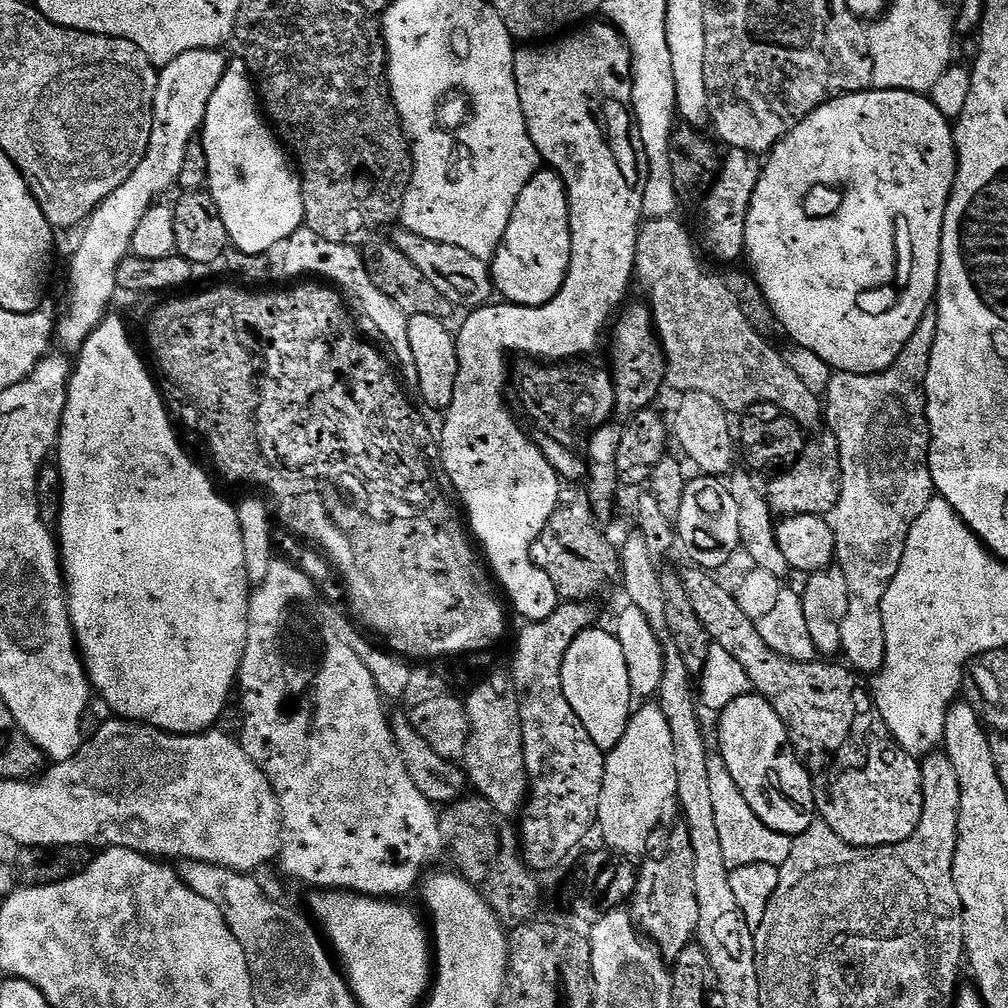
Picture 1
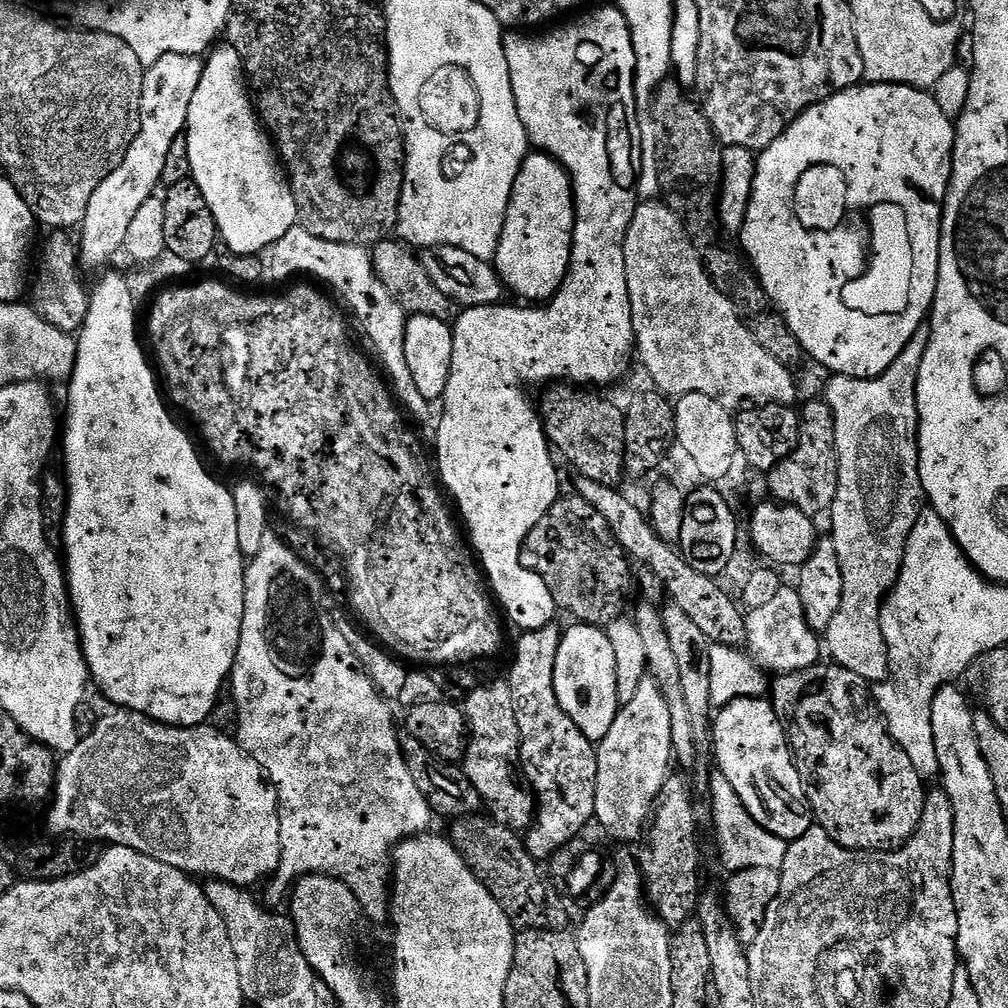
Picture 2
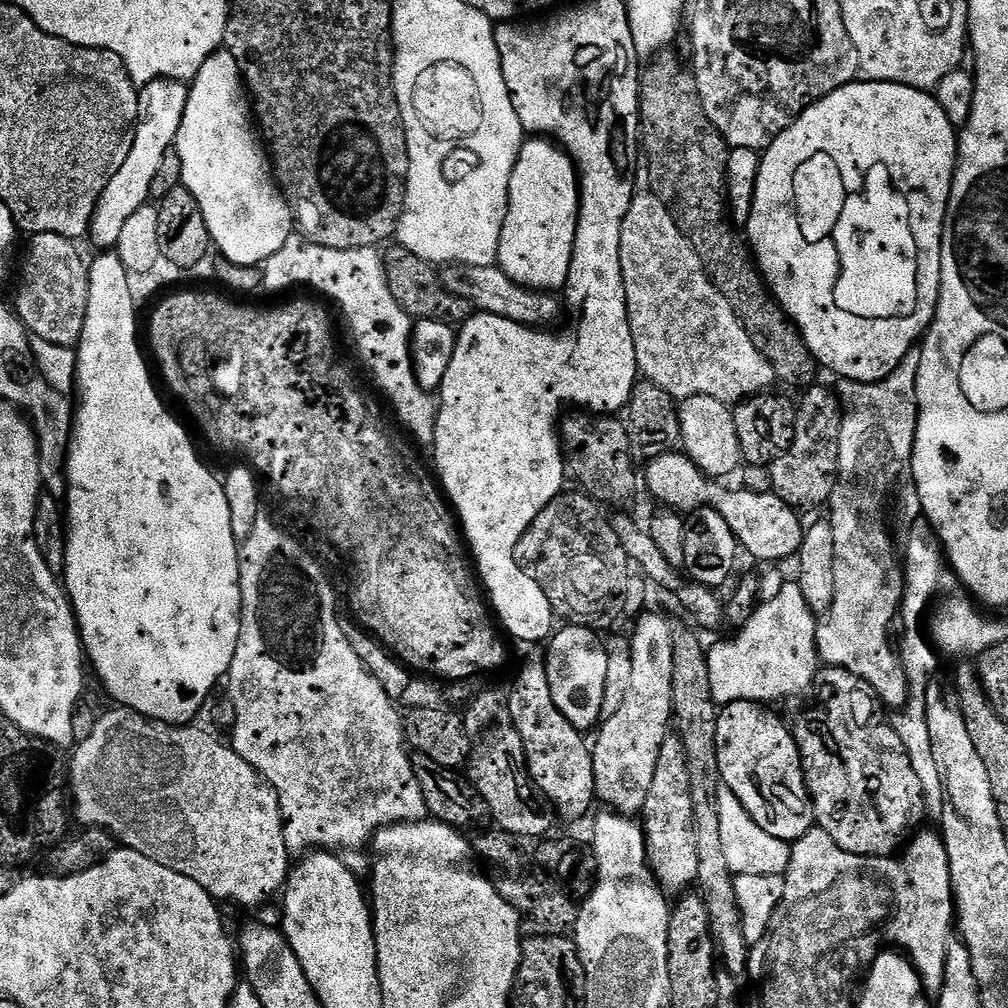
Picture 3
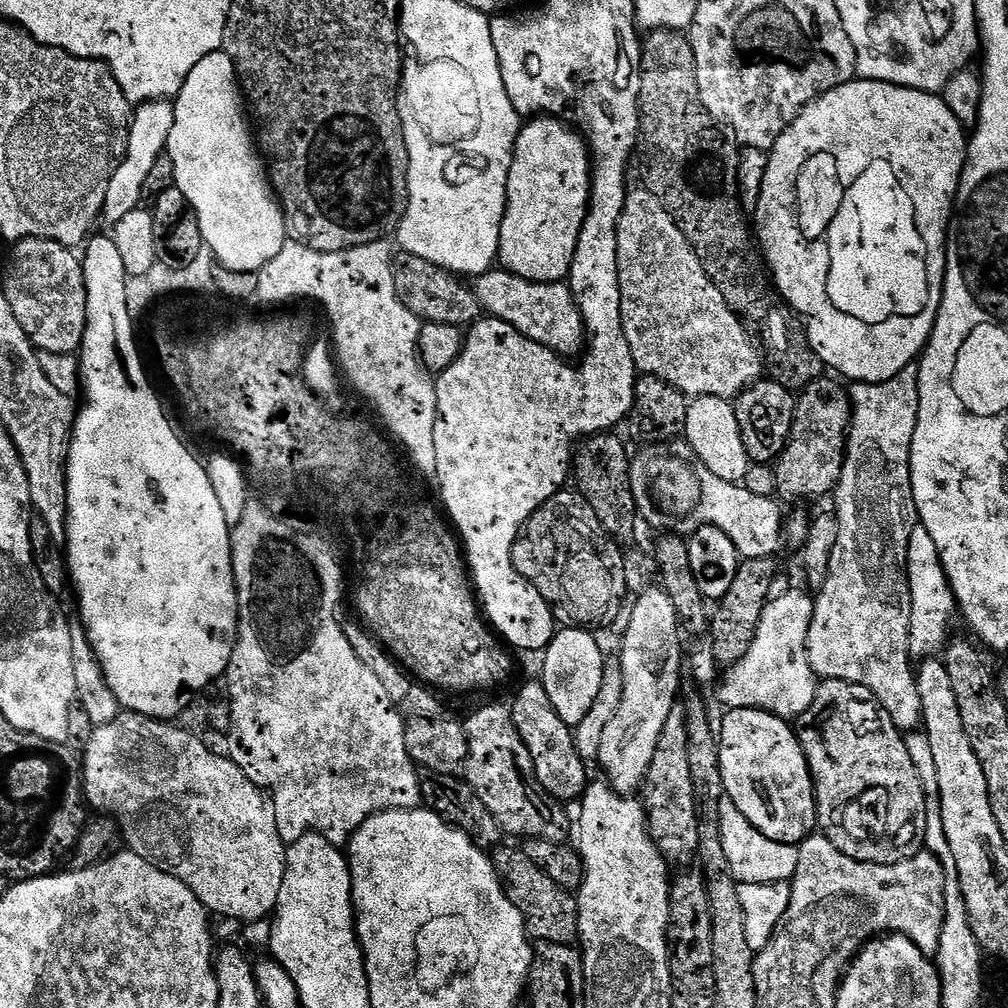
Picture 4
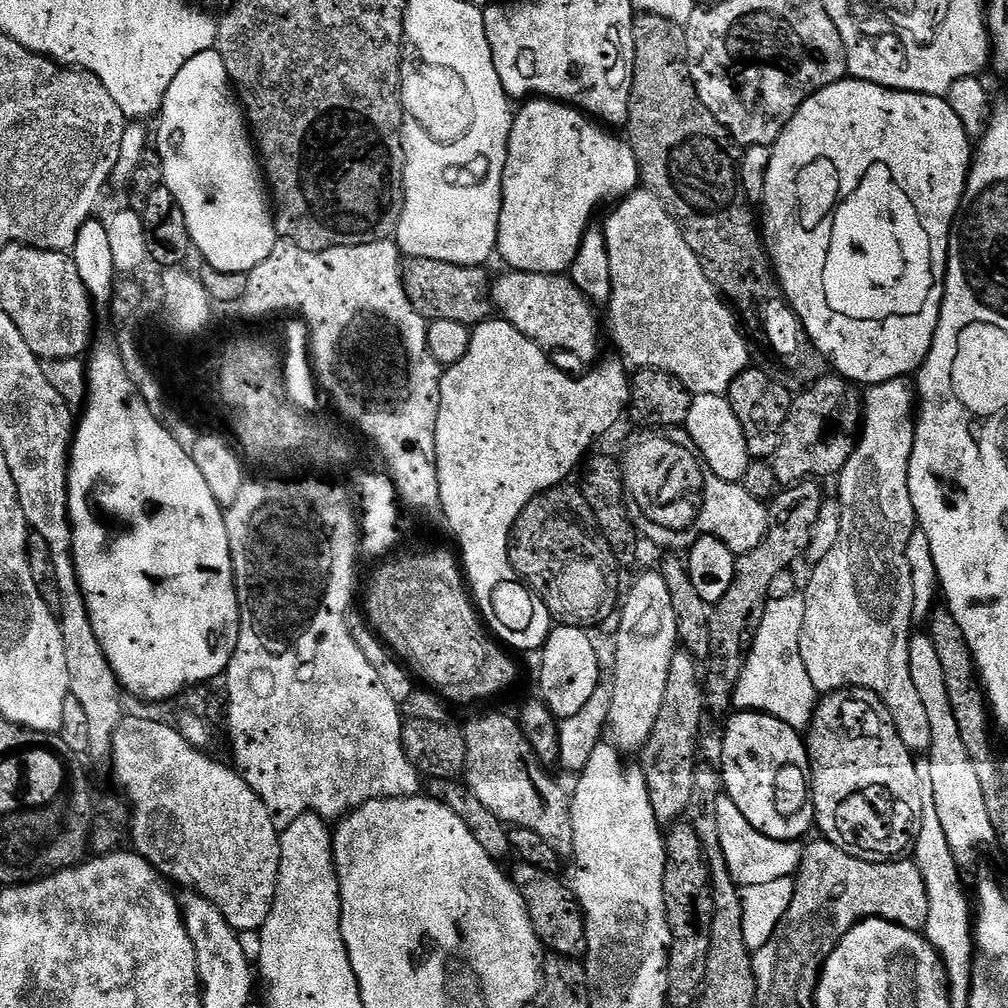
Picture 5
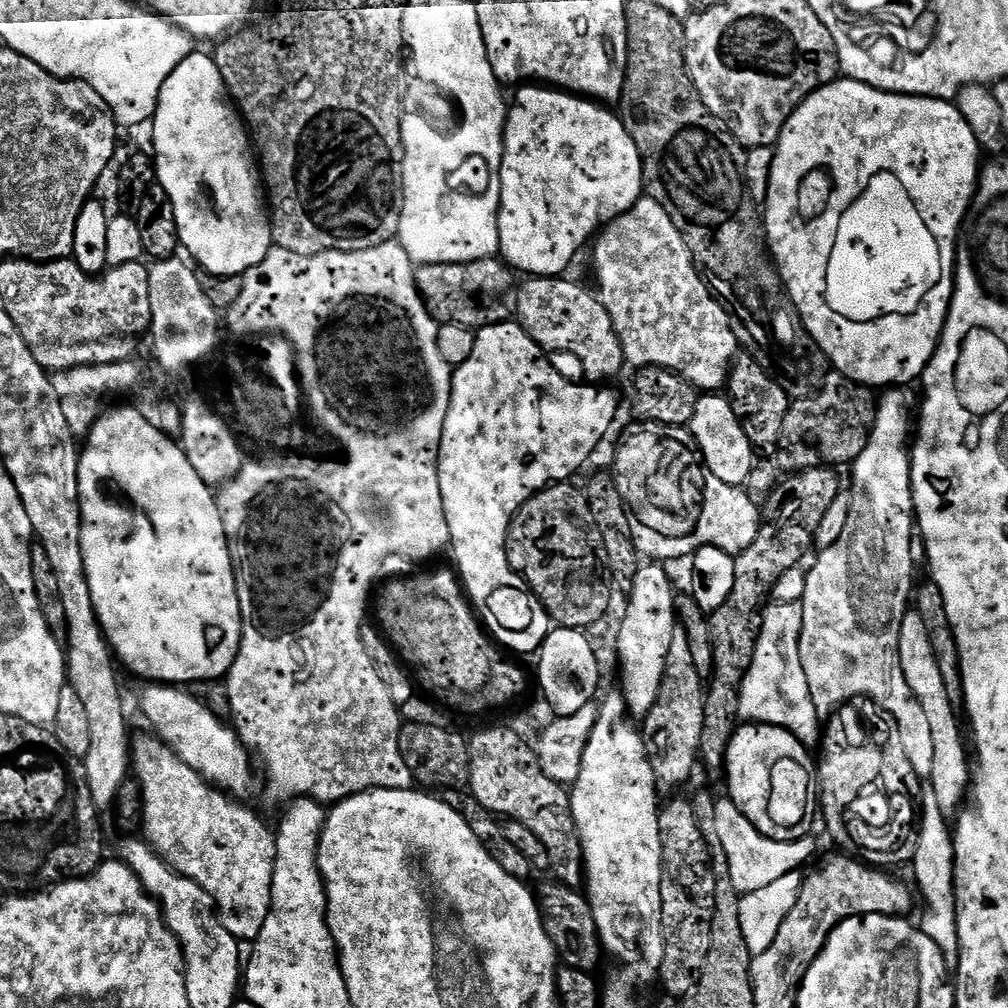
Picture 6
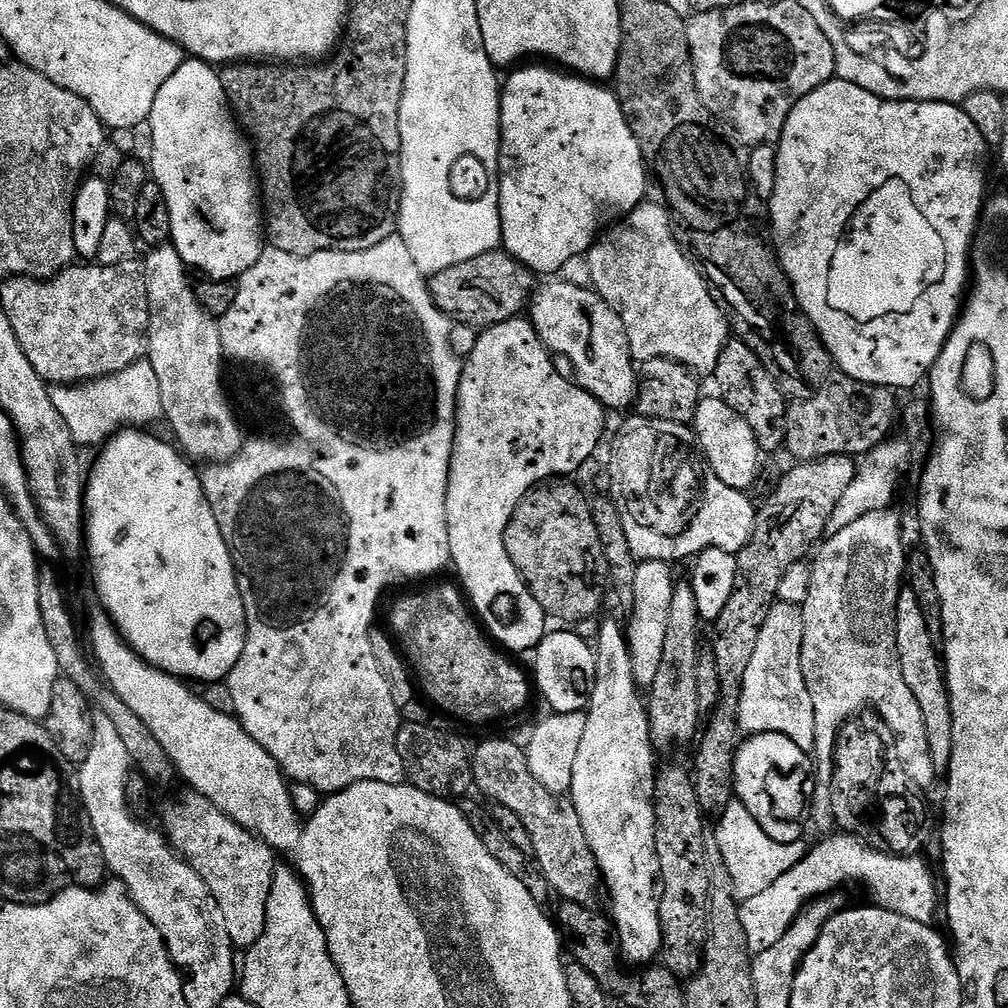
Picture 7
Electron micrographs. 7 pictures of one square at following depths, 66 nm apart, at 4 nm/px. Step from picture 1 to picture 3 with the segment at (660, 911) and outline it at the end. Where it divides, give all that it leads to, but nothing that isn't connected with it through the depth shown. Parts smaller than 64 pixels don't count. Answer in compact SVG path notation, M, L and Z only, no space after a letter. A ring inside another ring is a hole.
M670 734L663 740L657 769L650 790L647 791L640 818L644 829L648 863L664 895L668 898L685 895L697 880L698 845L694 833L690 774L687 773L685 747L682 746L679 735Z

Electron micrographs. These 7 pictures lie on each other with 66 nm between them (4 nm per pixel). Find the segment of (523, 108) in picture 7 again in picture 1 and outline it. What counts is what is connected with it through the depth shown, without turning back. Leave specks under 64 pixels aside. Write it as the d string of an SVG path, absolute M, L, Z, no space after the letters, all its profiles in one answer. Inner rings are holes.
M537 170L526 182L510 214L510 226L490 262L492 283L505 301L518 306L542 306L562 290L570 266L570 218L564 180L551 170Z

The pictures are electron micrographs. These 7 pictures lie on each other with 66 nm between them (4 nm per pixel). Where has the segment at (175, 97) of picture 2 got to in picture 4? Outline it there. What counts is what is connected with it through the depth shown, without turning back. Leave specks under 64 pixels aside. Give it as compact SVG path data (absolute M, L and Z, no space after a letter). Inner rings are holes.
M167 99L149 100L147 104L139 105L132 114L132 129L128 139L128 149L124 161L114 170L114 178L110 178L110 186L106 189L103 219L109 220L109 225L115 226L119 220L126 218L135 208L141 207L140 199L144 196L144 187L156 168L156 163L162 160L168 146L168 135L174 124L174 107Z

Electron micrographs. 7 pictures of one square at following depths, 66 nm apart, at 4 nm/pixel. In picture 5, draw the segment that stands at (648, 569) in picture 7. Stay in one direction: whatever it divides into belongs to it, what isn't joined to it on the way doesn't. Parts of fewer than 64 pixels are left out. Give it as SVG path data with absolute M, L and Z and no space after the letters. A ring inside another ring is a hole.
M652 570L633 582L632 589L629 592L627 589L626 599L618 615L620 624L615 633L616 669L610 677L612 701L606 740L621 754L636 754L641 751L654 730L654 722L662 710L671 660L678 651L678 625L670 602L670 593L659 571Z

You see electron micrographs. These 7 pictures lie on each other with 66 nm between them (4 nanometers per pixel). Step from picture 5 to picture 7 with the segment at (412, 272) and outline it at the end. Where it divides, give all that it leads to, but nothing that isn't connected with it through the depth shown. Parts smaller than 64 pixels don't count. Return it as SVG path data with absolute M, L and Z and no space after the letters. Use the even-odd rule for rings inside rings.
M497 250L478 254L478 258L470 258L470 262L458 262L458 266L450 266L446 270L436 273L430 280L432 300L438 306L438 310L444 313L449 320L456 324L466 324L474 329L483 330L493 328L507 320L515 320L520 312L529 307L534 295L534 289L538 281L532 269L509 256L507 251Z

